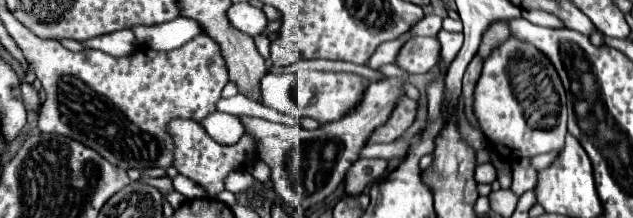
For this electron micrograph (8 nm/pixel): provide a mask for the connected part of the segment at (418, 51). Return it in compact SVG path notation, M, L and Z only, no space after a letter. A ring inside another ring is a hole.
M416 36L400 48L394 64L406 70L408 74L424 74L436 66L438 52L440 52L438 38Z

